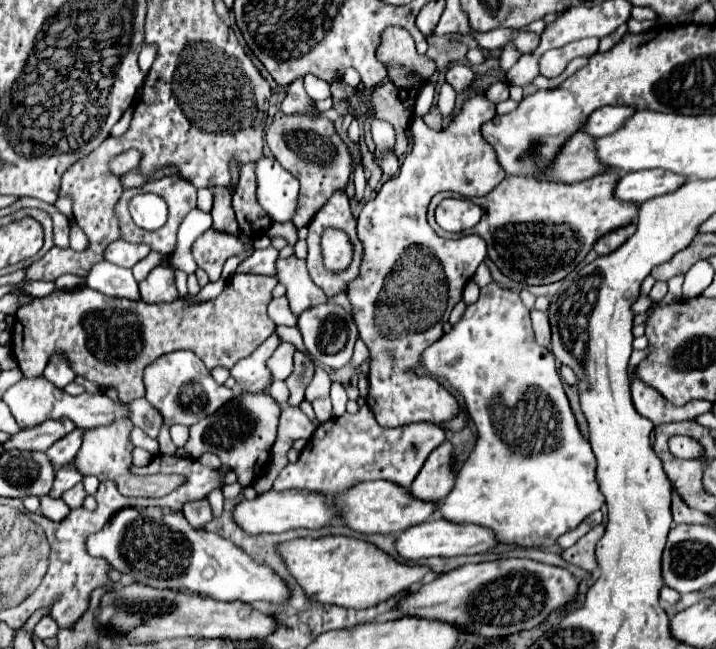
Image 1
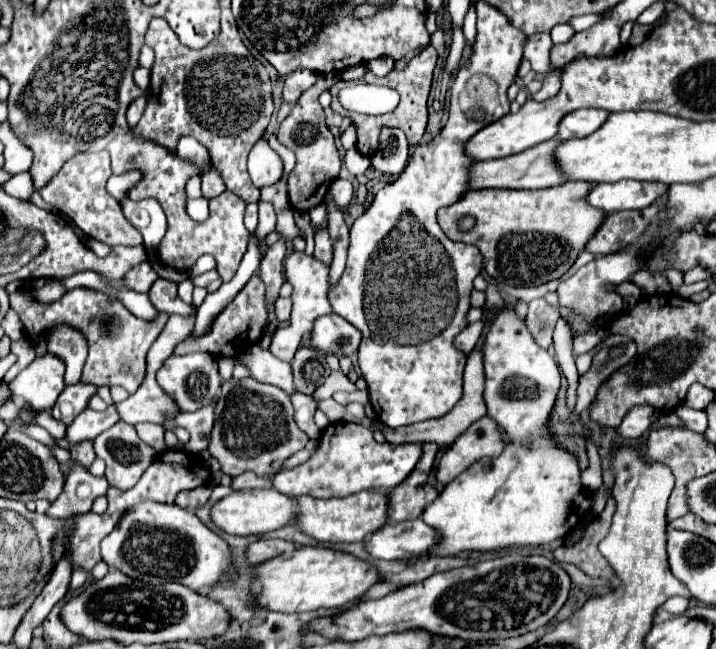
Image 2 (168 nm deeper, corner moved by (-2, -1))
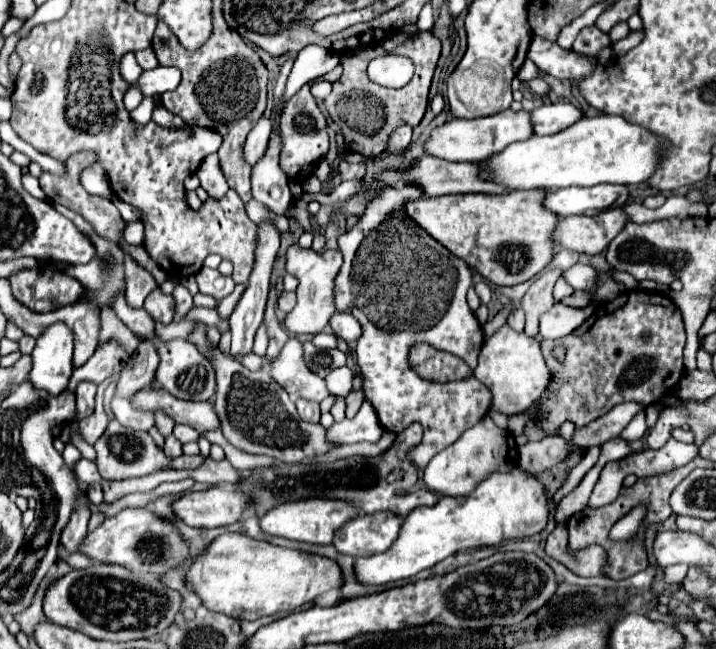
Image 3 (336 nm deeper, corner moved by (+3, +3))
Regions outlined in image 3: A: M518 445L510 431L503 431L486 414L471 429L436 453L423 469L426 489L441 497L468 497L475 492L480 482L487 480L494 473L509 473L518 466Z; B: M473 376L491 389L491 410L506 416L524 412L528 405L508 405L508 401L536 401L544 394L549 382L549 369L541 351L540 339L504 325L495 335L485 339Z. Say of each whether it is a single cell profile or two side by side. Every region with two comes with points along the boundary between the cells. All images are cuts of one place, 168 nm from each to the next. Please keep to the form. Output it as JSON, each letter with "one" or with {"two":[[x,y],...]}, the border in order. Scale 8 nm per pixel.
{"A":"one","B":"one"}

